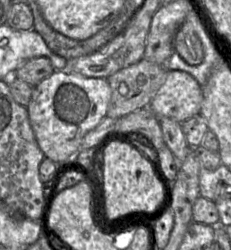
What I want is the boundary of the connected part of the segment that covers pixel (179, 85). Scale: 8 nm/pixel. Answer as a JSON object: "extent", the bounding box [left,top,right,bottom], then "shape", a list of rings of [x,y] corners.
{"extent":[149,70,202,123],"shape":[[[169,70],[149,108],[157,117],[168,117],[181,123],[200,115],[202,101],[202,85],[192,75]]]}

